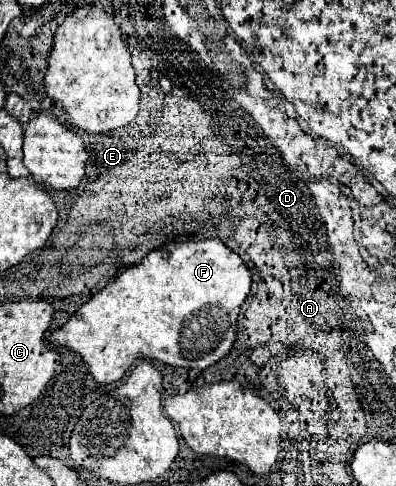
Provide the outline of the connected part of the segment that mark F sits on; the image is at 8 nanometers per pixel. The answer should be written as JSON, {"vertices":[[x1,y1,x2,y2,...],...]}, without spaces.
{"vertices":[[219,239,172,241,166,251,151,251,141,263,125,269,115,281,93,295,63,327,51,333,51,341,67,345,83,357,97,383,115,383,139,359,157,359,173,367,207,369,223,359,237,335,239,309,251,289,251,273,243,259]]}

